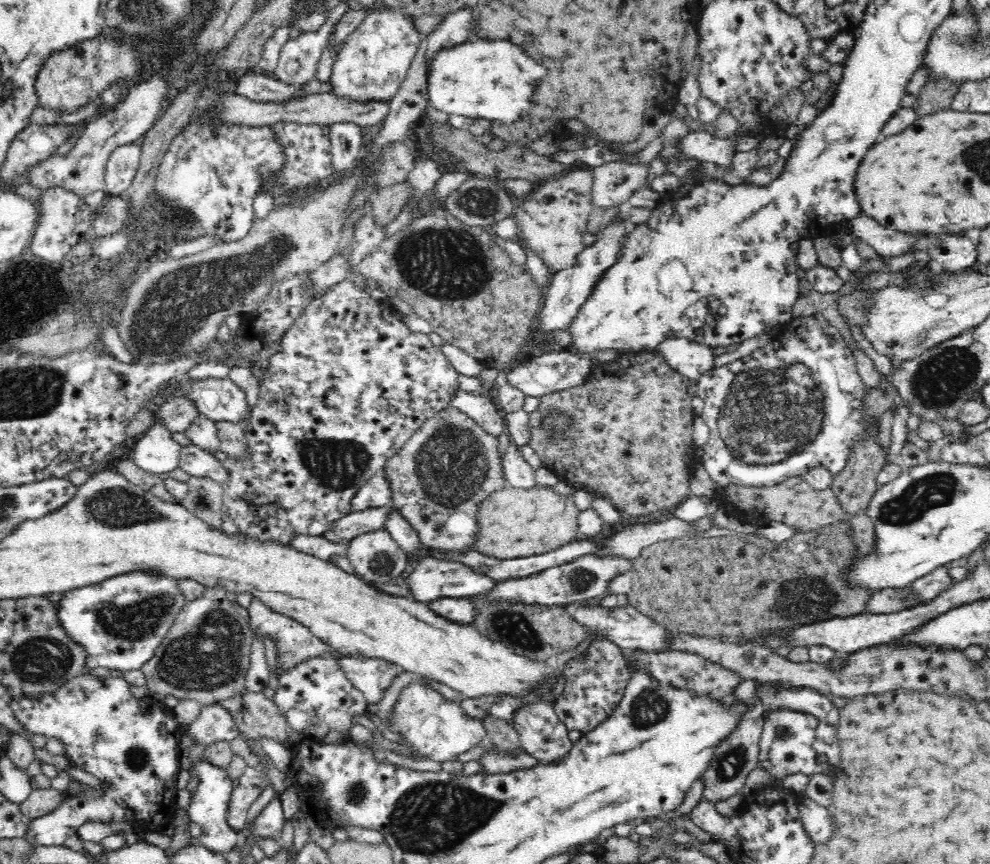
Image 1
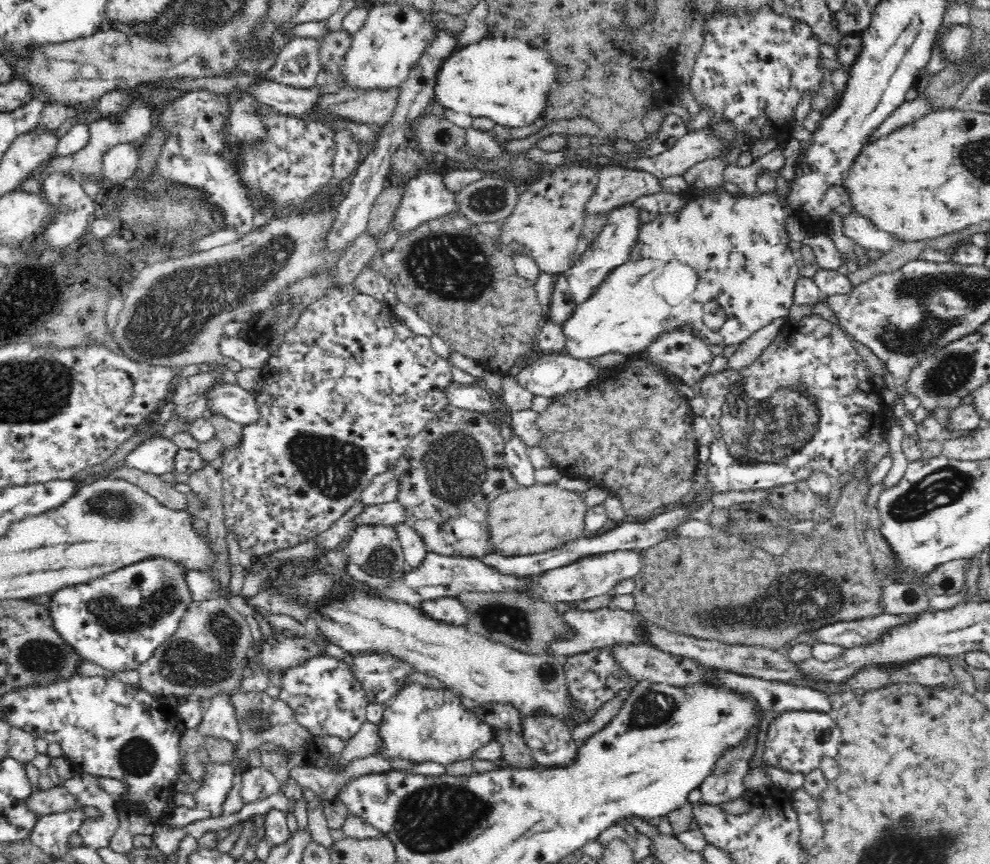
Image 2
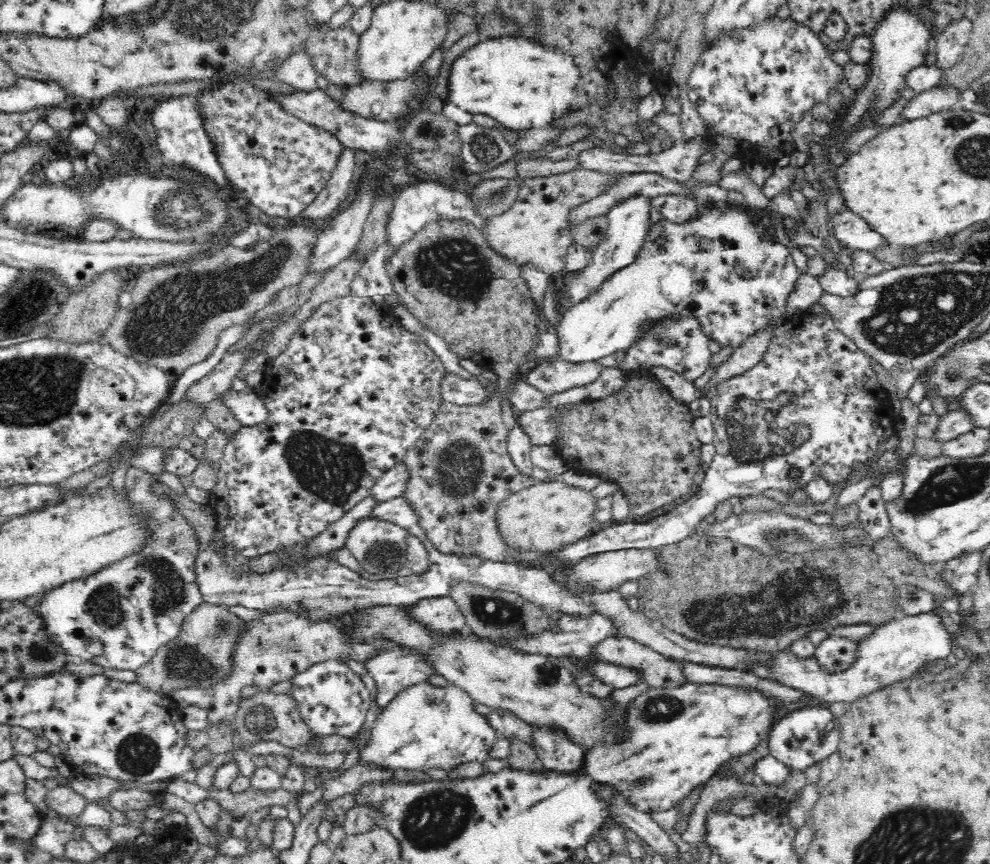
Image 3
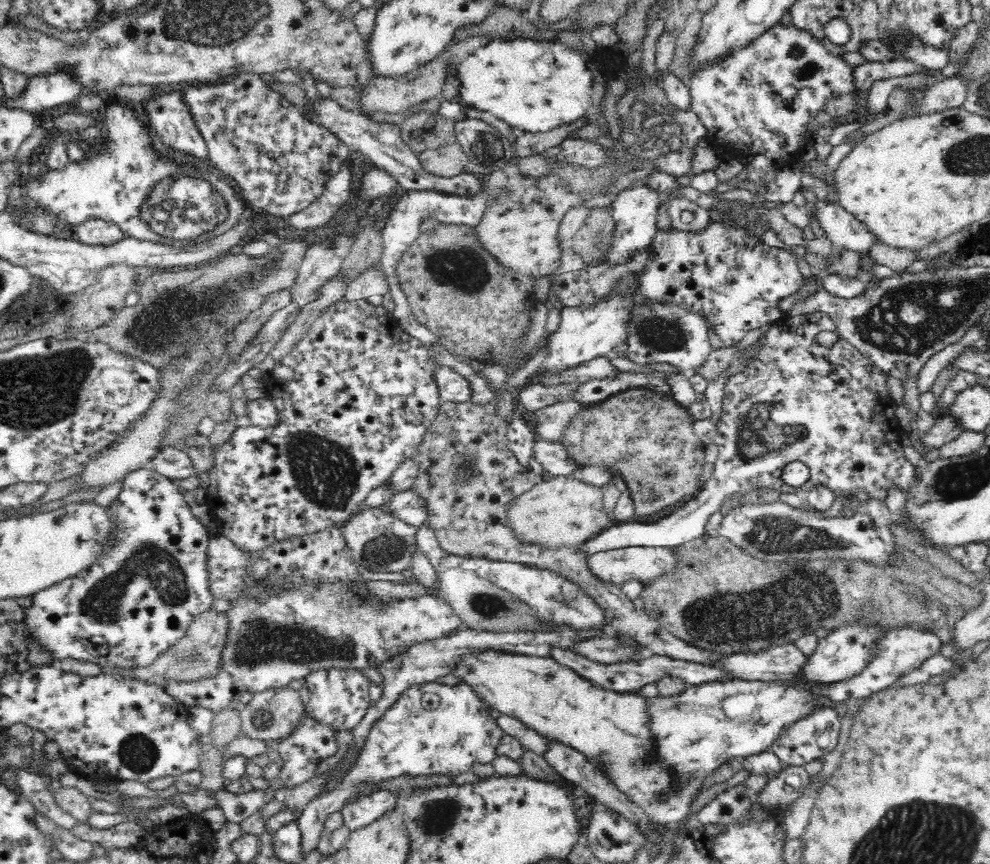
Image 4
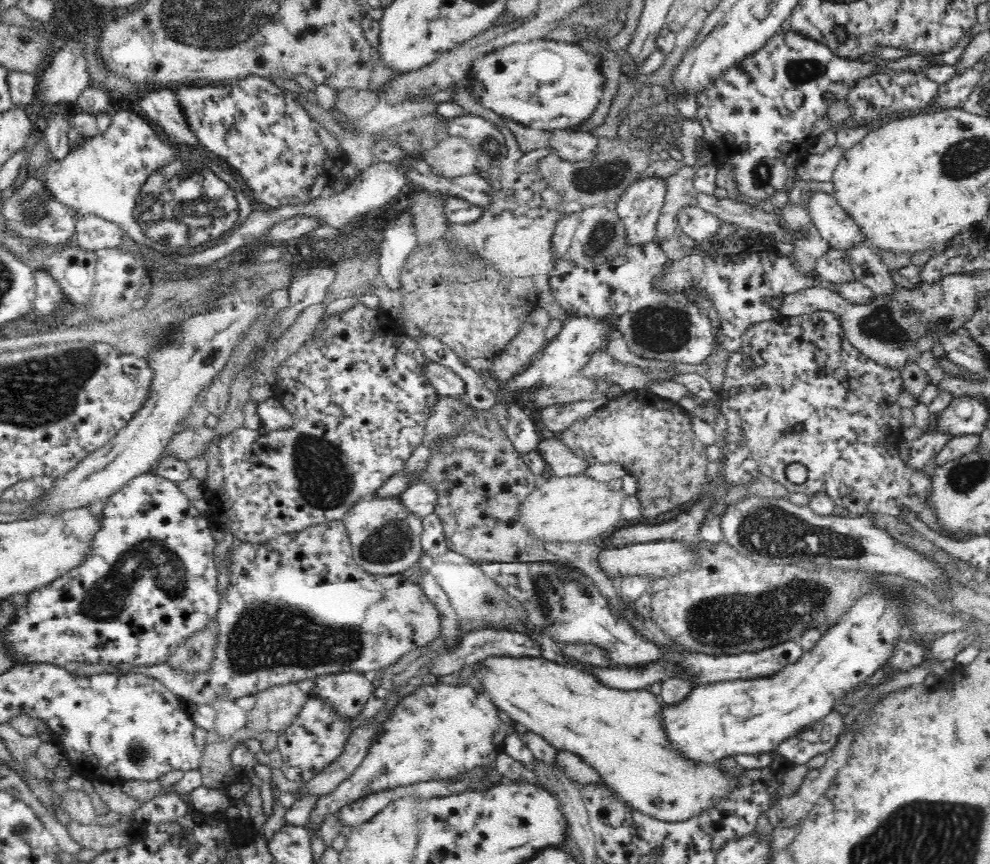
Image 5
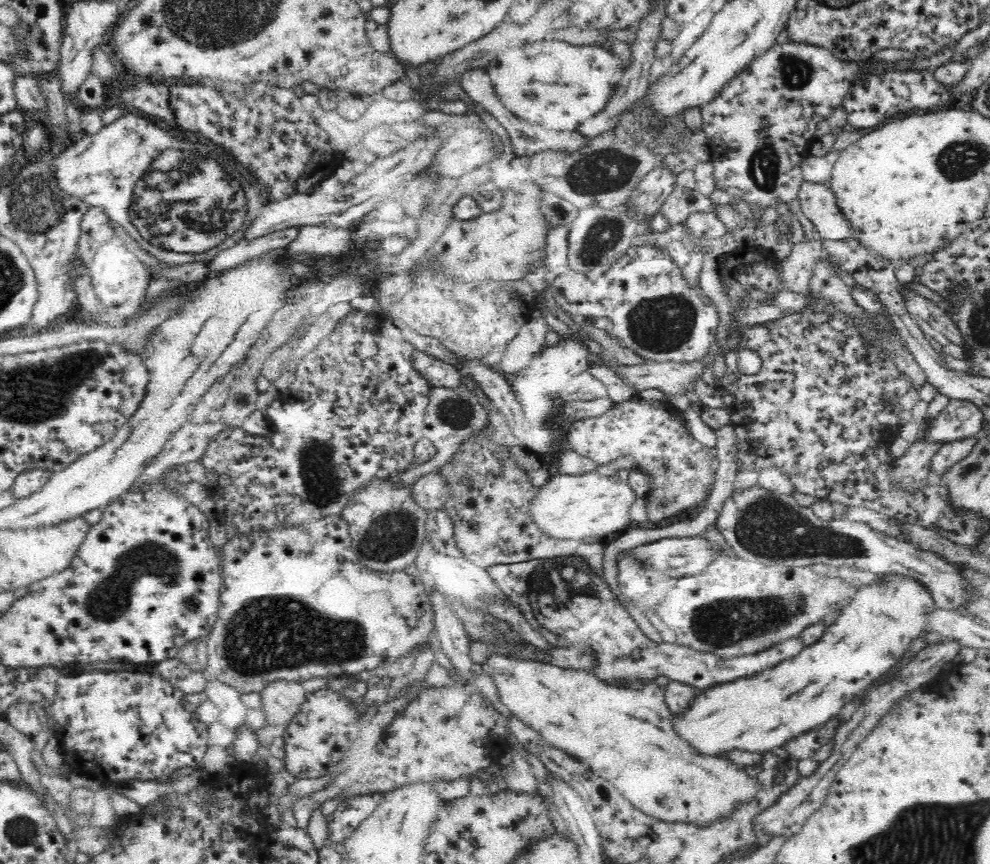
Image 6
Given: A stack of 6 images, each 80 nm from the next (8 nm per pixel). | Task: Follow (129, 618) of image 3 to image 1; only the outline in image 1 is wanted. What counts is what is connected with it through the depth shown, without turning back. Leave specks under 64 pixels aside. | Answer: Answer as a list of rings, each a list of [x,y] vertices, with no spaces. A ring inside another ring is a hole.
[[[132,570],[96,584],[65,590],[62,598],[55,603],[55,609],[61,629],[74,645],[84,649],[89,665],[100,666],[121,675],[126,670],[138,670],[154,656],[155,651],[171,632],[176,616],[188,601],[180,589],[178,580],[173,576],[159,574],[157,570]]]

